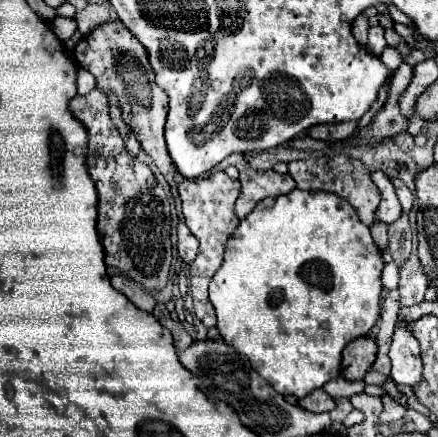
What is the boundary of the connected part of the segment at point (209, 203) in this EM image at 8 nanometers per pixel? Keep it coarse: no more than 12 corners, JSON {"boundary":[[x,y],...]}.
{"boundary":[[224,172],[182,180],[186,226],[200,240],[190,264],[194,310],[216,326],[208,284],[240,222],[240,182]]}

